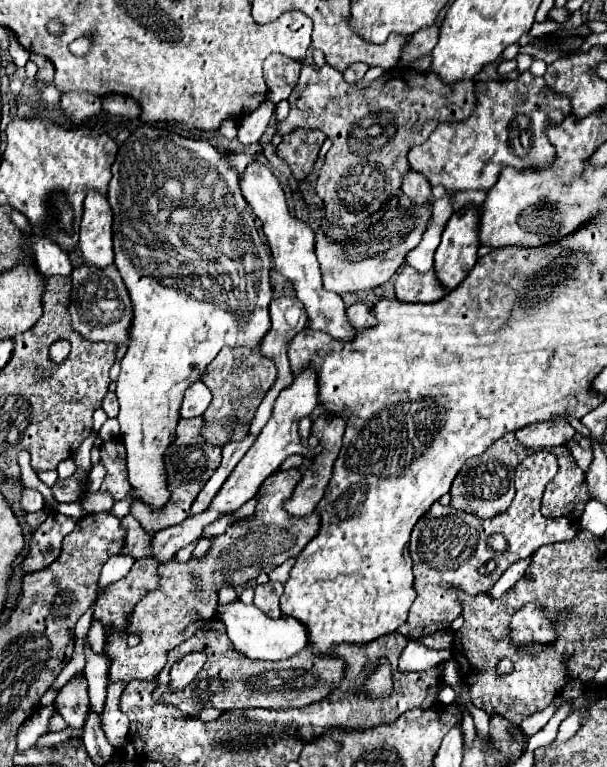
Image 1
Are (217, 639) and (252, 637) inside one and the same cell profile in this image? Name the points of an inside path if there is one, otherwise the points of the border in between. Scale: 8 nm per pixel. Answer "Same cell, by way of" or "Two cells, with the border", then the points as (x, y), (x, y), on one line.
Two cells, with the border (217, 616), (223, 621), (228, 639), (231, 640), (232, 647), (235, 647), (236, 651), (241, 652), (248, 659), (267, 661)

